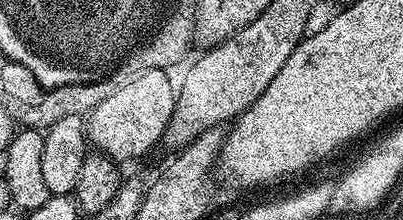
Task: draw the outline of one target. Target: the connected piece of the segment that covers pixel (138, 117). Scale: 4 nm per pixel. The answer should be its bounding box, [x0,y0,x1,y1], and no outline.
[86,69,177,159]

